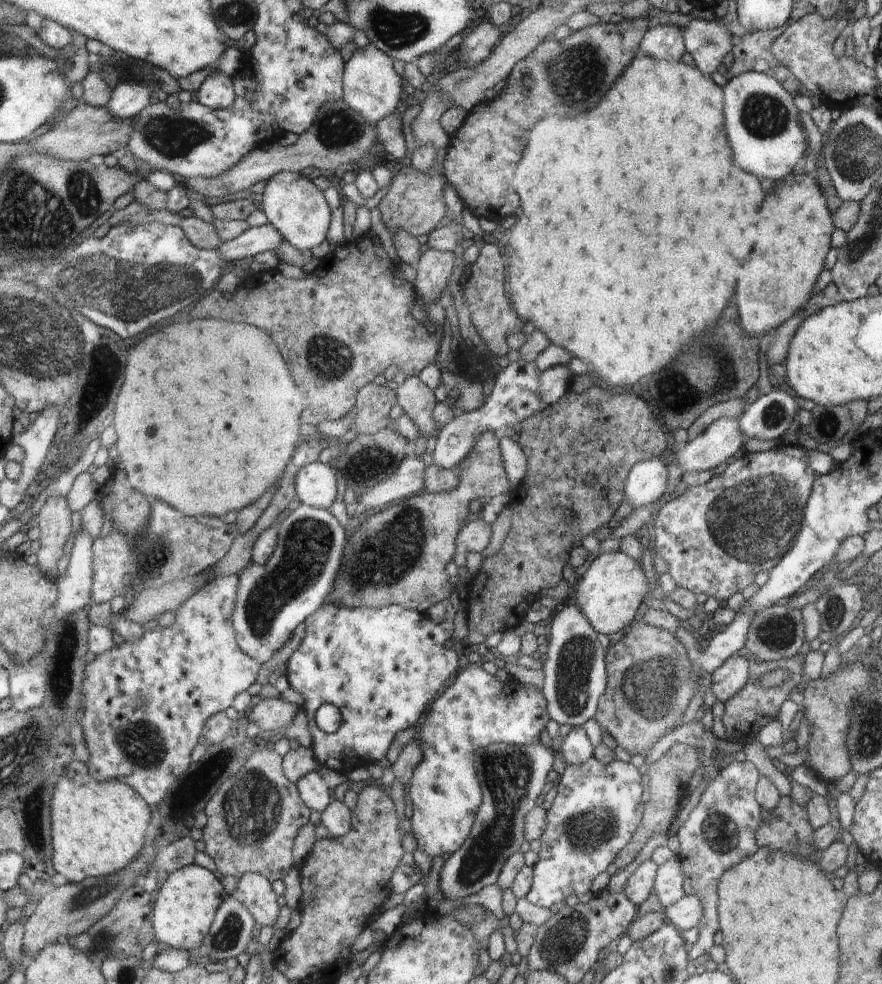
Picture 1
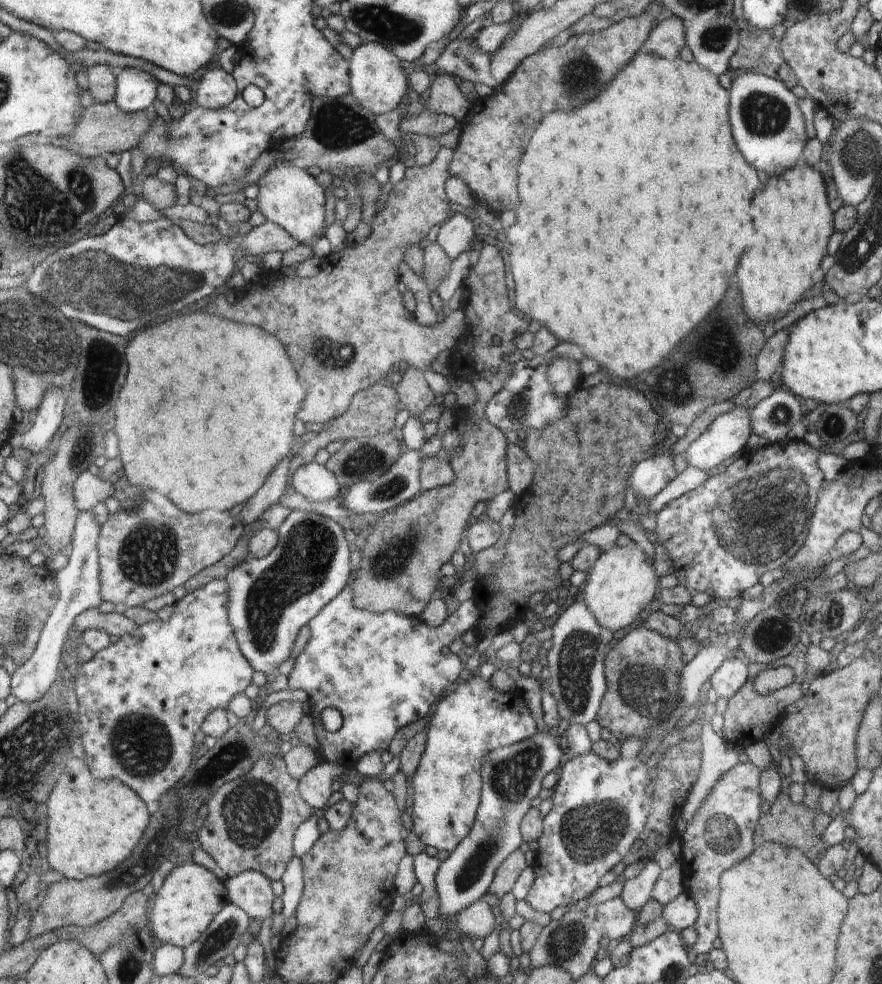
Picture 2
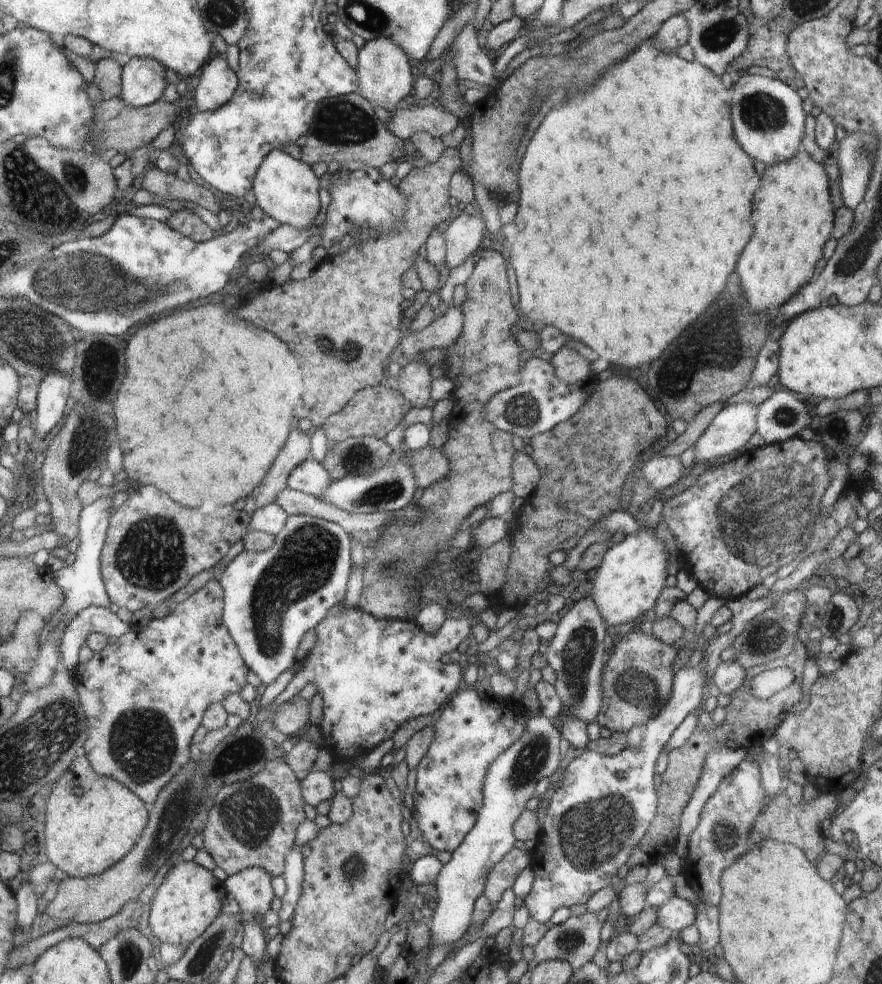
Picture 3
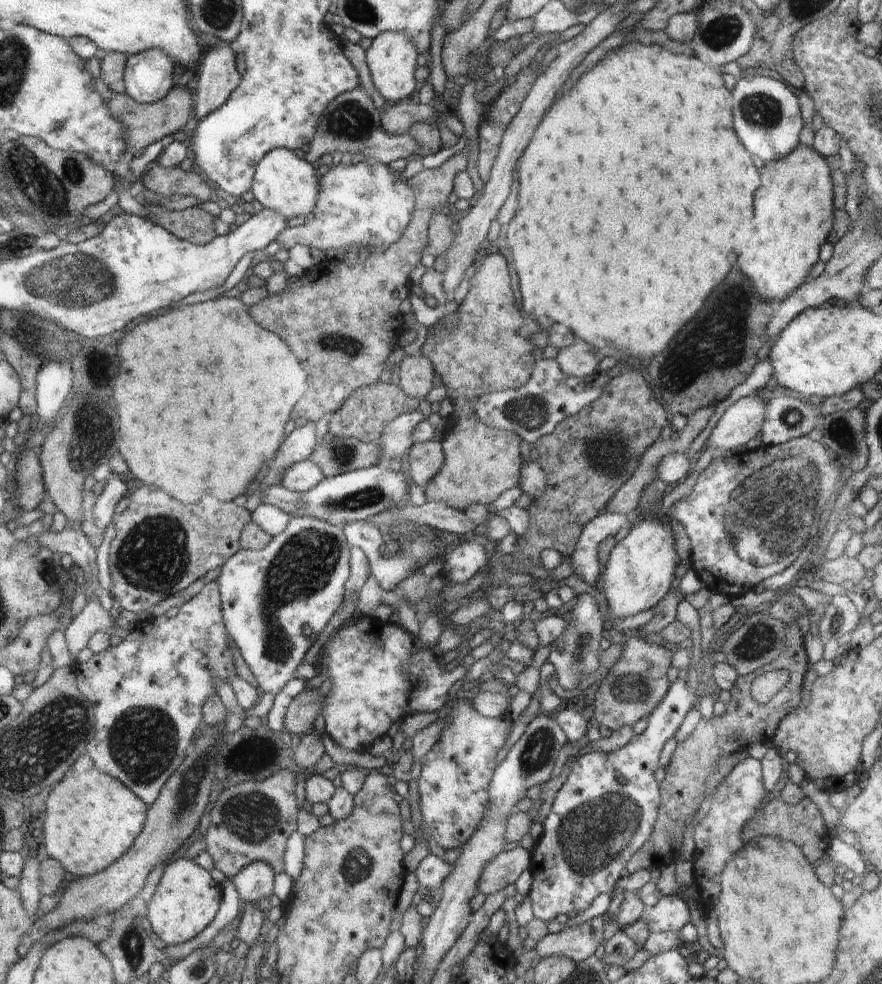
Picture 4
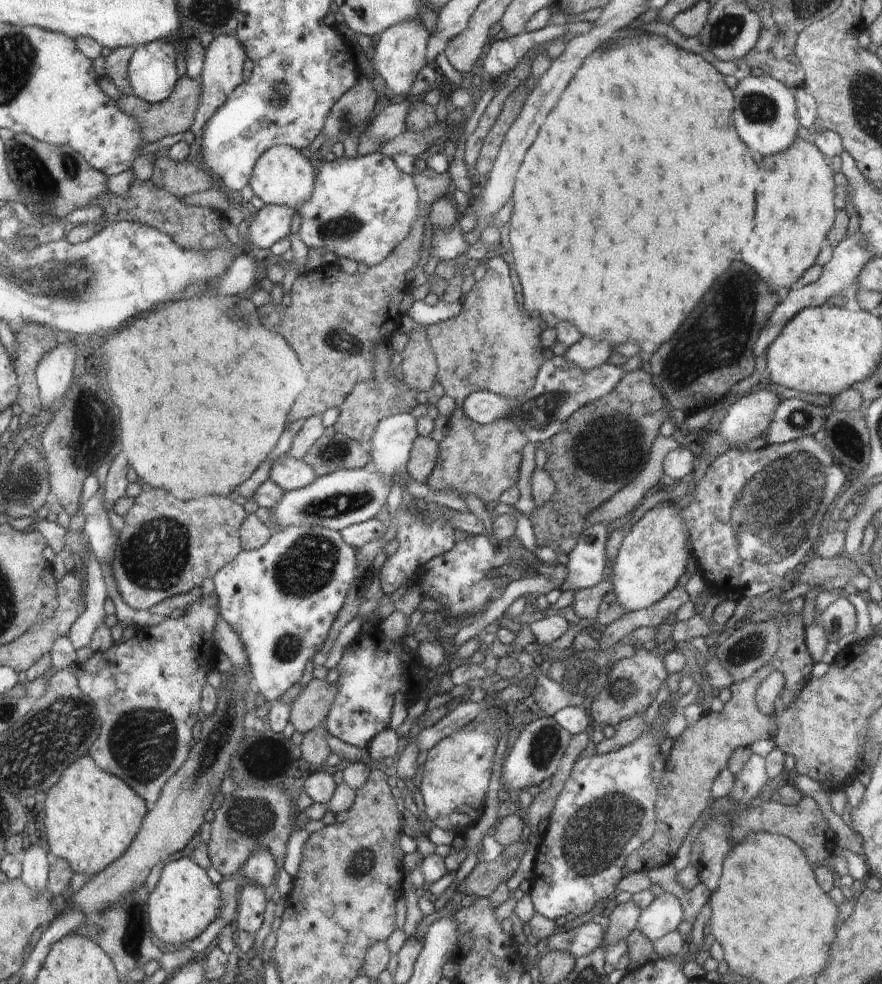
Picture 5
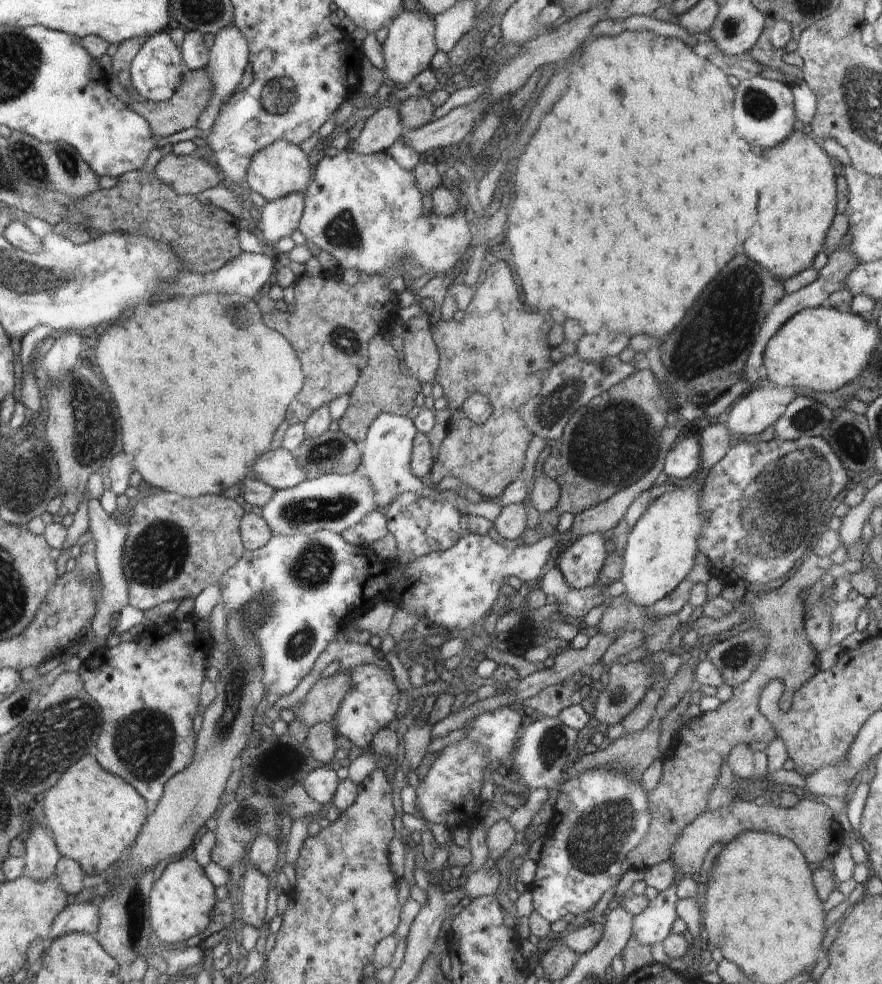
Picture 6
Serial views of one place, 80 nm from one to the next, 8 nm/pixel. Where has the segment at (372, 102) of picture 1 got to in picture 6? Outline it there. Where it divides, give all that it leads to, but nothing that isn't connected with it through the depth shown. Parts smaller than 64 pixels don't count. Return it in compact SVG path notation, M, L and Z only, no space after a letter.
M404 11L388 23L388 35L383 46L385 80L393 86L405 87L426 68L437 51L435 22L425 11Z

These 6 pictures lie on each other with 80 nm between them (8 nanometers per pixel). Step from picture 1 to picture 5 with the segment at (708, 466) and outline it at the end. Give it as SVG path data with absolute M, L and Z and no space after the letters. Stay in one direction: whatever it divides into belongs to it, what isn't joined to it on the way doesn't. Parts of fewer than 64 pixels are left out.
M768 387L749 391L746 395L736 398L726 408L726 415L722 418L718 434L734 447L738 447L738 442L748 442L758 434L763 435L784 397Z

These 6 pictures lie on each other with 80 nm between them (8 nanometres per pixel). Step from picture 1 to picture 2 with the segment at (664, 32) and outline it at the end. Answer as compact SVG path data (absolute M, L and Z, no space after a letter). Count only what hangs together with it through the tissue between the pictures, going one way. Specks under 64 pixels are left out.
M668 14L664 21L652 29L645 44L647 52L668 60L678 57L684 45L686 45L685 26L680 17L672 14Z

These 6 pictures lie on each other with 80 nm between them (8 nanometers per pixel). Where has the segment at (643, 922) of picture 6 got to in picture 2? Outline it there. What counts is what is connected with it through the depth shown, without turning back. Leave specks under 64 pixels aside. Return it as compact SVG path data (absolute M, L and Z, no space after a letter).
M684 890L663 905L661 917L669 928L675 928L676 932L682 932L688 927L694 927L699 916L699 909L696 900L690 897Z

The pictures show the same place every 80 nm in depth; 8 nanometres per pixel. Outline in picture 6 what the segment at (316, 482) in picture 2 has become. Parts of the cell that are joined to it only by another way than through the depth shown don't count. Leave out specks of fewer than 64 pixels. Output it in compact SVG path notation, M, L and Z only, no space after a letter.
M280 447L260 456L254 464L254 478L277 491L295 487L307 478L307 474L296 460L294 451Z

